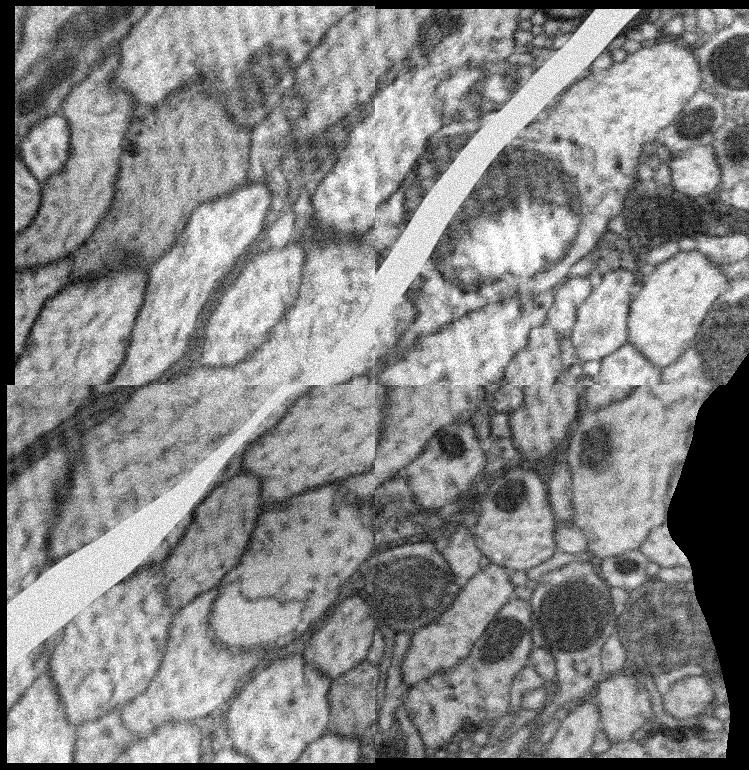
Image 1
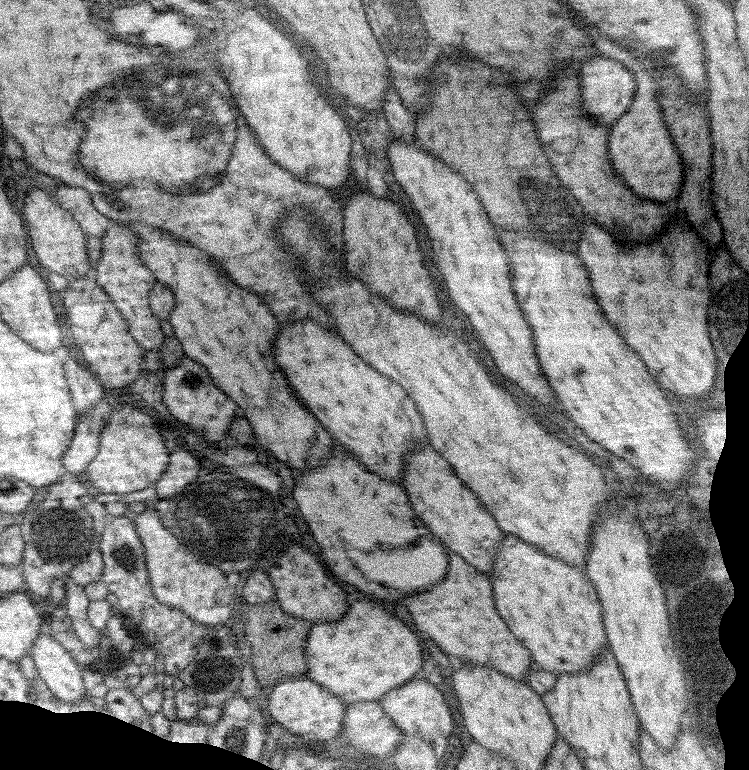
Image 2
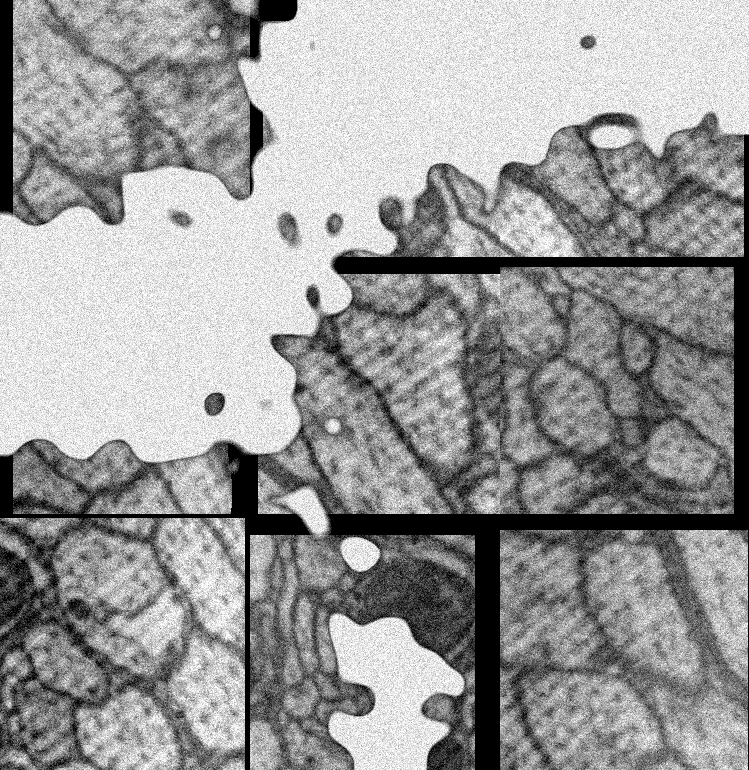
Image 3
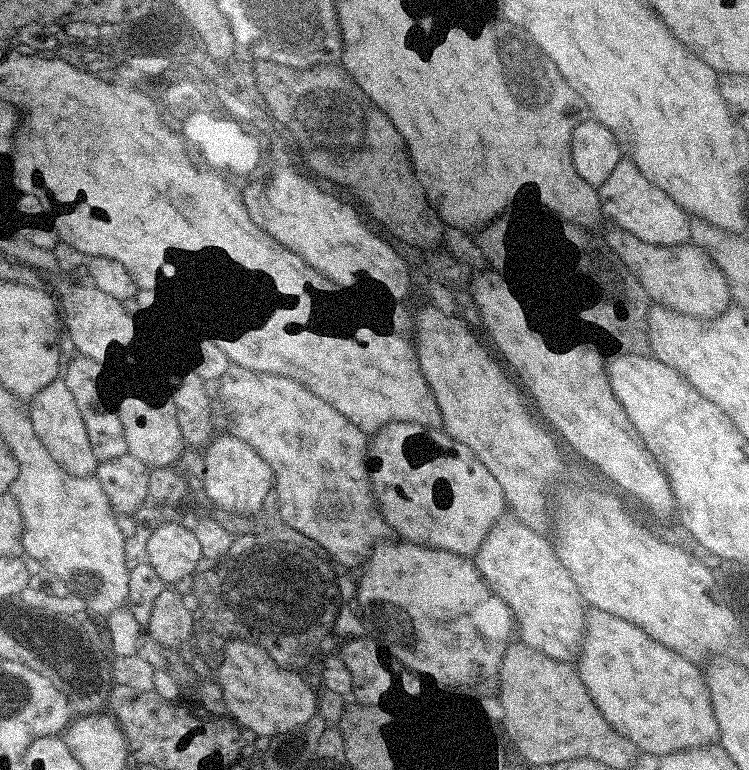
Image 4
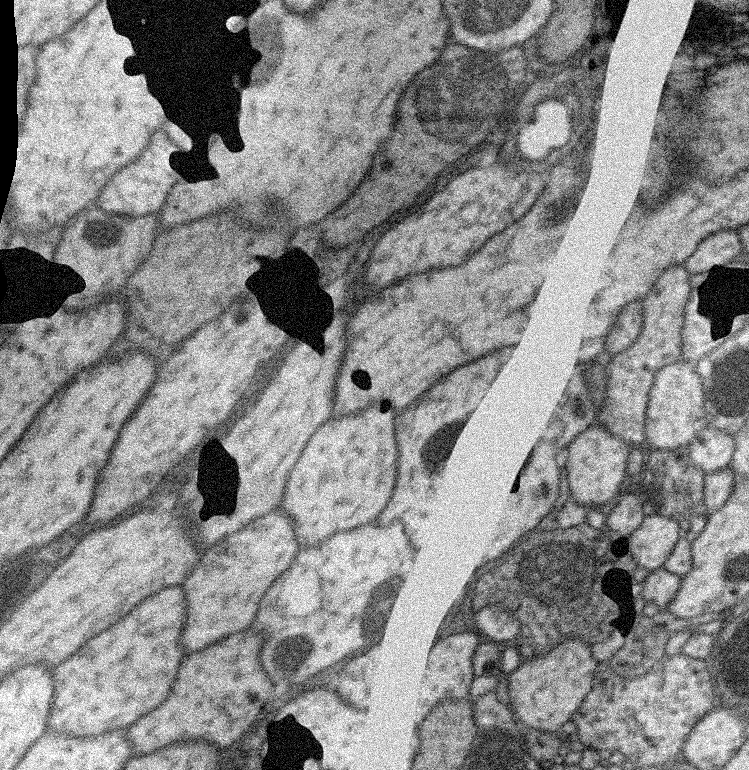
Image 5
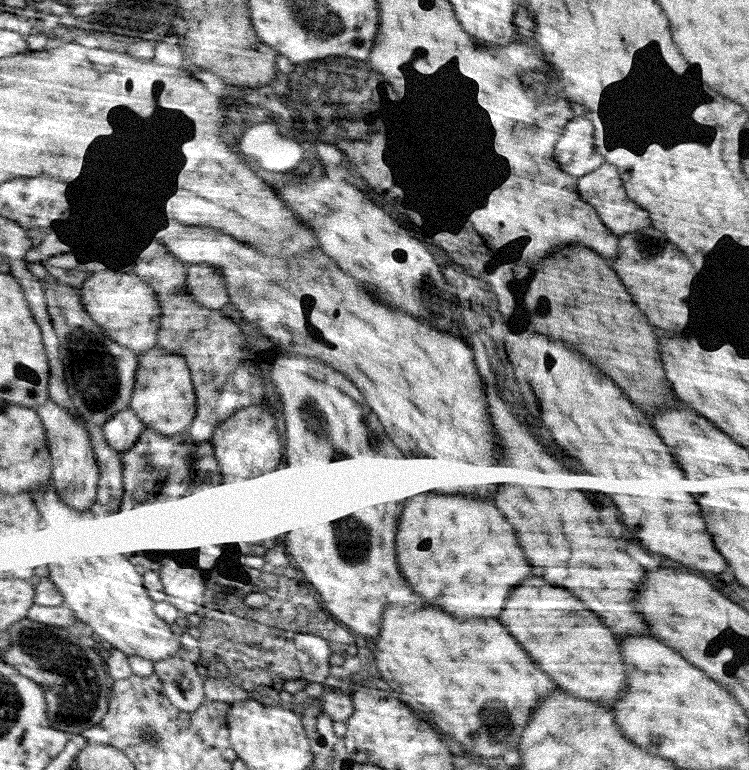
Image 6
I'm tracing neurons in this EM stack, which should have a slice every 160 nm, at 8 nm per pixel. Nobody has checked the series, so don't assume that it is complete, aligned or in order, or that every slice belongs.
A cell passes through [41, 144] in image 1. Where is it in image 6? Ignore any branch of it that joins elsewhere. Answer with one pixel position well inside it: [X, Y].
[576, 154]

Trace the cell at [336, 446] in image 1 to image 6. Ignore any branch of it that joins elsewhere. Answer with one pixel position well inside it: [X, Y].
[459, 551]

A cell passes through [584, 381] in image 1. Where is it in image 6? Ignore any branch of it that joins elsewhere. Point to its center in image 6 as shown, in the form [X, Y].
[165, 397]

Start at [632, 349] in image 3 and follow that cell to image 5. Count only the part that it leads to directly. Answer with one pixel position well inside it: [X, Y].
[626, 328]

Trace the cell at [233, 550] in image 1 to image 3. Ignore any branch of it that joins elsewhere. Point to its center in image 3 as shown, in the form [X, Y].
[220, 595]

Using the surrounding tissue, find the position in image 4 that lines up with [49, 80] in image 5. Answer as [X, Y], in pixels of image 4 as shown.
[721, 119]

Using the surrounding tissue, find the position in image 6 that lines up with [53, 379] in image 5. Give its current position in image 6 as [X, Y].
[715, 398]

